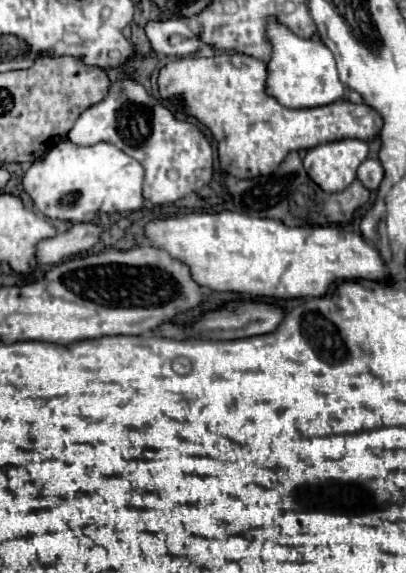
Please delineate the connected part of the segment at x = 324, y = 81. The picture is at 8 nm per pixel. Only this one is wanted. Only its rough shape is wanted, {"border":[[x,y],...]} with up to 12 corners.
{"border":[[268,24],[266,94],[286,108],[344,96],[336,60],[318,40]]}

